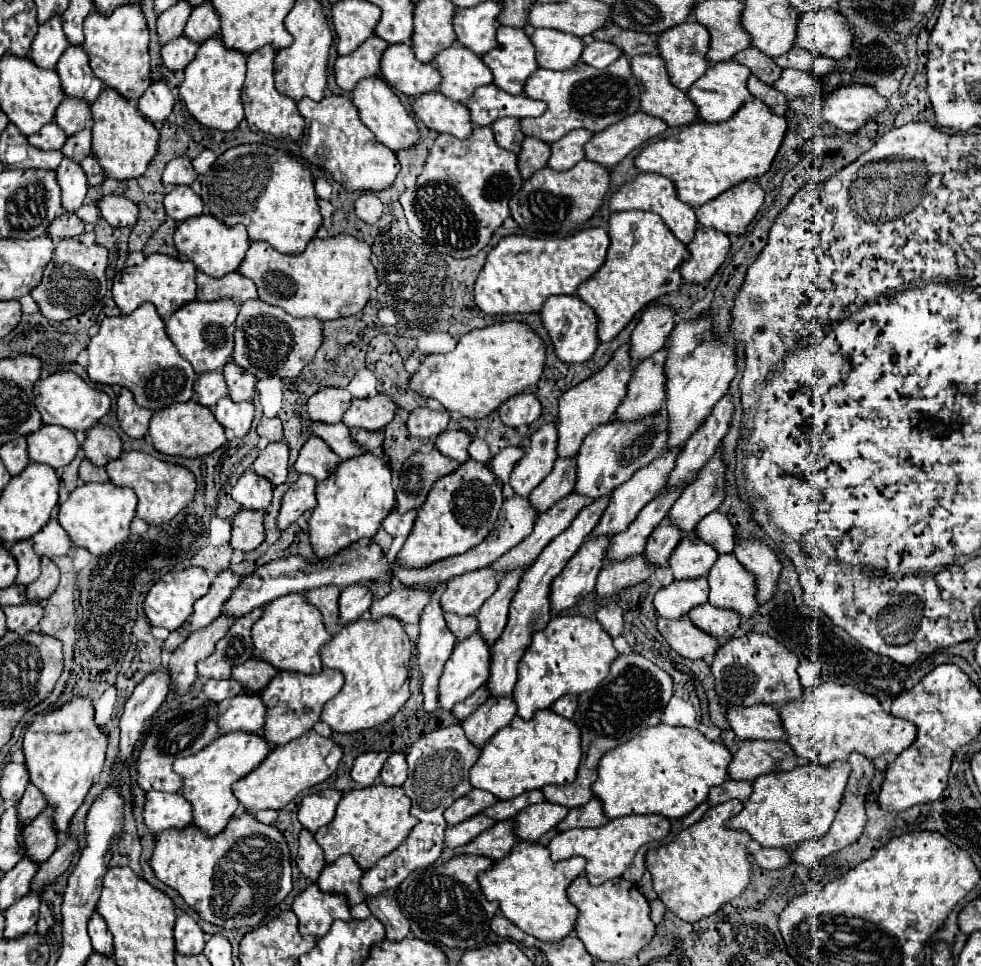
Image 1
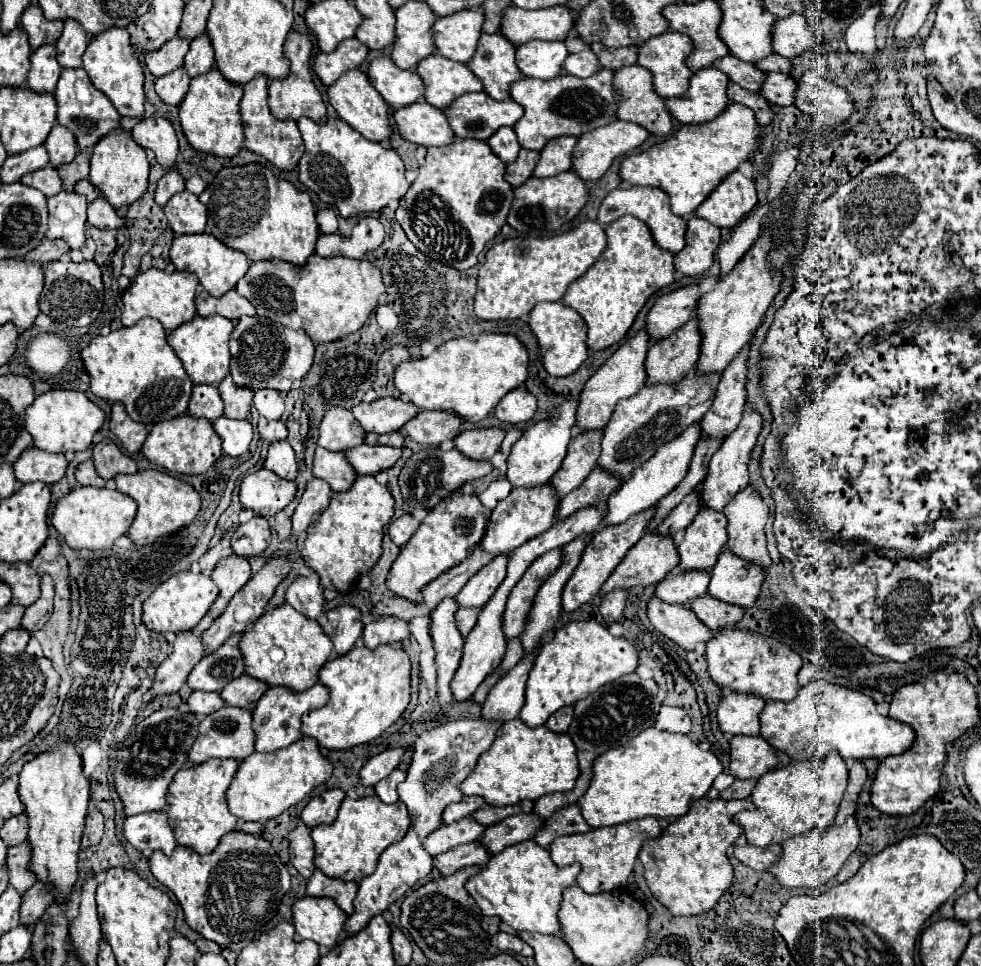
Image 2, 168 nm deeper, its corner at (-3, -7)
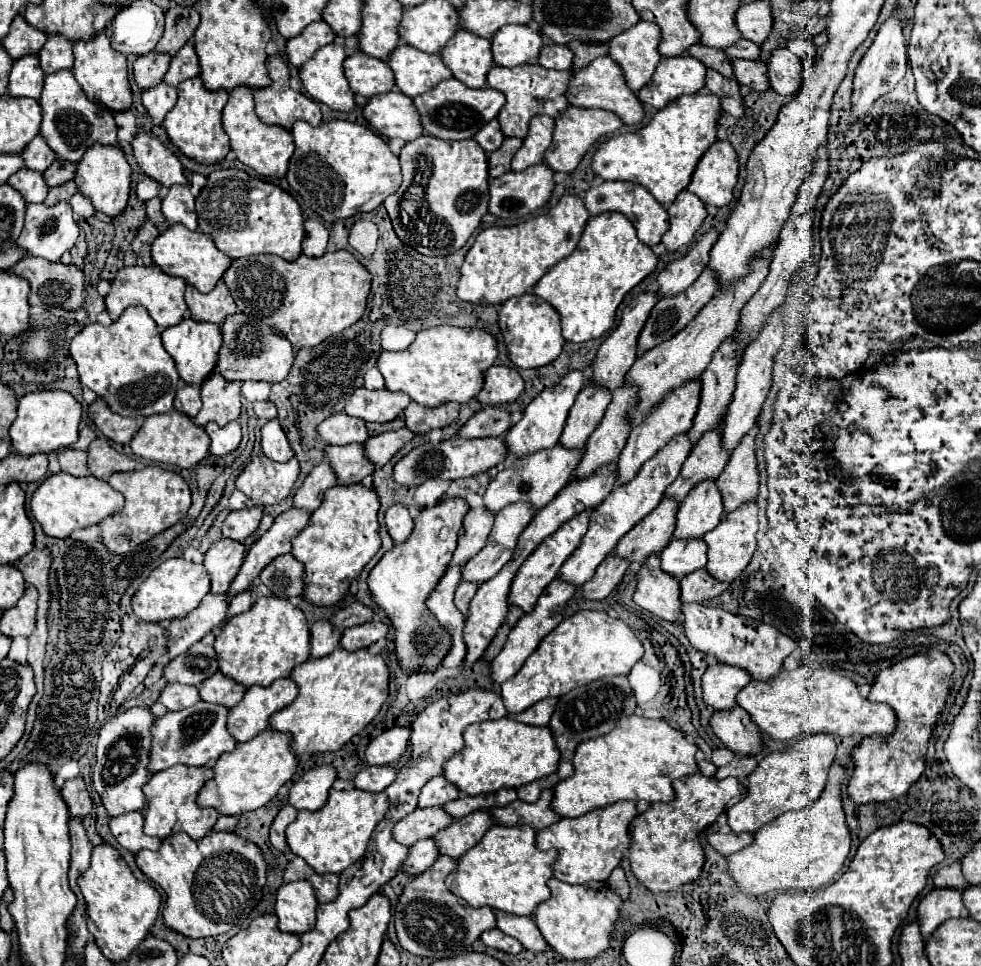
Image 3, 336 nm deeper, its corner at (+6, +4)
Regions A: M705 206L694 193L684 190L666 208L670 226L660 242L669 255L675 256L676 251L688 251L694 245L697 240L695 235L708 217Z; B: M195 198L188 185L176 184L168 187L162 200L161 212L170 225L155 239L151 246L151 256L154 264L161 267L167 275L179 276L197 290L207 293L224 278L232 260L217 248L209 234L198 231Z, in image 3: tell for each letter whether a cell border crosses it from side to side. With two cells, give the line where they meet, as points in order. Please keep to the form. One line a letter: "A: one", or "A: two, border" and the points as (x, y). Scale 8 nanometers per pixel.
A: one
B: two, border (170, 224), (180, 223), (189, 229), (197, 230)

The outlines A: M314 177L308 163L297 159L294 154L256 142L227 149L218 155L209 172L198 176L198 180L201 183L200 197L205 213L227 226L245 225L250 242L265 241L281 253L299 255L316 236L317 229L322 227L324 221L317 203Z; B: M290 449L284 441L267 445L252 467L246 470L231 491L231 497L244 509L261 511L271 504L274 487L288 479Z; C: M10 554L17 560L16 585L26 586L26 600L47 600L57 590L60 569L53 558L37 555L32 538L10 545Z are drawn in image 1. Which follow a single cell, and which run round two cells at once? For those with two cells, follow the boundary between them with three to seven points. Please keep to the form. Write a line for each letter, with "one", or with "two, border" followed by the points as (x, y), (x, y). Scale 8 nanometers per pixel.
A: one
B: two, border (251, 467), (253, 471), (274, 486)
C: two, border (41, 558), (38, 576), (26, 586)

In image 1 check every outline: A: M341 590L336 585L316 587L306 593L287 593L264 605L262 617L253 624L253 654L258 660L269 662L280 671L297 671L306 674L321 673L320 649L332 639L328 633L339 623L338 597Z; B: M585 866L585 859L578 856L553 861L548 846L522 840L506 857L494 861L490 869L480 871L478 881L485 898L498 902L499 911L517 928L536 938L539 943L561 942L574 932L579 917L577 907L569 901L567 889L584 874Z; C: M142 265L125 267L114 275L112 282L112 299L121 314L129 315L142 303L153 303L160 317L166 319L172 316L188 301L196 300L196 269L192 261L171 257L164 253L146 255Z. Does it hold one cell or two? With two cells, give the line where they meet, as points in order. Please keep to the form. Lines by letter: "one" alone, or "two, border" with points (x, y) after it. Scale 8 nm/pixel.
A: two, border (304, 594), (321, 613), (326, 630)
B: one
C: one

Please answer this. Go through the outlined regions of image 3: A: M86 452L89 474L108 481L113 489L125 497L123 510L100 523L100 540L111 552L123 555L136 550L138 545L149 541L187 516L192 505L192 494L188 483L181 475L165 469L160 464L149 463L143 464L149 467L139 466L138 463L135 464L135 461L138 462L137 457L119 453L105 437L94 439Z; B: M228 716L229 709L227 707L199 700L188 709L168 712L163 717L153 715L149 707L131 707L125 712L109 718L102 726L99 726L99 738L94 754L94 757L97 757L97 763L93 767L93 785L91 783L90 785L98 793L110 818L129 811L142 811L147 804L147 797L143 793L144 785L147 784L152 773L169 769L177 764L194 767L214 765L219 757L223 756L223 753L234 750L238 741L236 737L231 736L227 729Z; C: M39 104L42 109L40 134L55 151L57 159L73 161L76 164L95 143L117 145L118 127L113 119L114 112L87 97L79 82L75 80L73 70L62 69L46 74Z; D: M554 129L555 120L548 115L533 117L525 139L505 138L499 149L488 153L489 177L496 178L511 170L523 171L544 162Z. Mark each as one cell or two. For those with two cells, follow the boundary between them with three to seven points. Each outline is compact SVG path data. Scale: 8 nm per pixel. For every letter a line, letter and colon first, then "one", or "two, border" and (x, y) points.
A: two, border (139, 467), (133, 470), (114, 472), (108, 480)
B: two, border (158, 717), (151, 729), (153, 742), (150, 746), (150, 757), (147, 767), (151, 774)
C: one
D: two, border (523, 140), (510, 160), (512, 169)

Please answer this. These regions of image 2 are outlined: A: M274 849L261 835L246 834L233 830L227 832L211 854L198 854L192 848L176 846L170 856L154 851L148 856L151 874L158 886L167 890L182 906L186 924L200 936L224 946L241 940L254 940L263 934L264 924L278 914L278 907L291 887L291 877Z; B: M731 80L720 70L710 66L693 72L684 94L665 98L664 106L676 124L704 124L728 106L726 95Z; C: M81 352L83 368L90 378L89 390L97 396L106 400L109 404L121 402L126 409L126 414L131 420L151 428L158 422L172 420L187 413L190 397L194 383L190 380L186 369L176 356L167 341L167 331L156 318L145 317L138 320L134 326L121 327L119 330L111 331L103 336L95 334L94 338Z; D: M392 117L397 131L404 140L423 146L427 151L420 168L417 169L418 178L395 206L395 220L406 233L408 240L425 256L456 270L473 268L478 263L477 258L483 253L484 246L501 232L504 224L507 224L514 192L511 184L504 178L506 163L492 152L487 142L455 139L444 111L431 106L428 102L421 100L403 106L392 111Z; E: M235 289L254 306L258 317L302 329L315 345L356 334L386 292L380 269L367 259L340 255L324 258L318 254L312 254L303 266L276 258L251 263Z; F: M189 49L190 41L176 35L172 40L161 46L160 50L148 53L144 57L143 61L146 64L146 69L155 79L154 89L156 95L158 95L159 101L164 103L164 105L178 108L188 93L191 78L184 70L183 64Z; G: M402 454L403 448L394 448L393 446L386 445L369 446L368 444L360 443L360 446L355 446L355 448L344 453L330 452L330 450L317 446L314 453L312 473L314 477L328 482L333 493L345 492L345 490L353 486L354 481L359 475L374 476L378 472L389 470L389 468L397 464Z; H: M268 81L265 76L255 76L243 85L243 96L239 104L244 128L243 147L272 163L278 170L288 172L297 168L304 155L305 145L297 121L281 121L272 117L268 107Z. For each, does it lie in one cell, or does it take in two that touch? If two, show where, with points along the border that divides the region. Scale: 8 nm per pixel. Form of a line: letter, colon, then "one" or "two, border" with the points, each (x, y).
A: one
B: one
C: one
D: two, border (455, 139), (444, 145), (430, 146), (426, 150)
E: one
F: two, border (182, 67), (177, 67), (173, 71), (155, 79)
G: two, border (343, 453), (347, 461), (359, 474)
H: one

